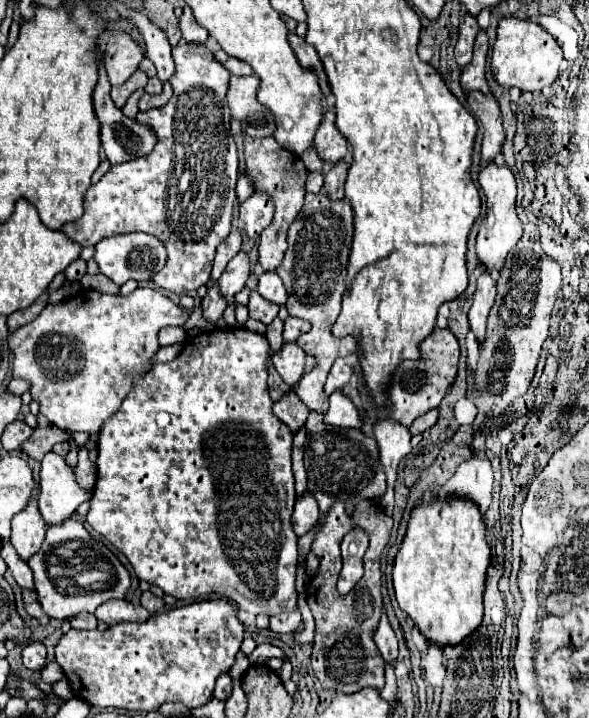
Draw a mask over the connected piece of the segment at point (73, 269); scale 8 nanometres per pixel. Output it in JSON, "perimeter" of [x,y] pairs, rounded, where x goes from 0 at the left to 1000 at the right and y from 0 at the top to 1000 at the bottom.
{"perimeter":[[[138,361],[124,364],[124,366],[110,375],[110,386],[114,386],[114,391],[134,391],[134,389],[144,383],[144,372],[148,372],[144,364],[138,364]]]}

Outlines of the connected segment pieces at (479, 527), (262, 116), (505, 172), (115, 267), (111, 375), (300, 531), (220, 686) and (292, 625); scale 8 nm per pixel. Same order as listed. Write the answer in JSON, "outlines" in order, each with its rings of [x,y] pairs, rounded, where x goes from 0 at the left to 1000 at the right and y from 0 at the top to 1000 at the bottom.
{"outlines":[[[[732,689],[725,698],[711,695],[698,712],[691,742],[667,784],[671,831],[684,854],[708,868],[728,893],[739,893],[742,898],[776,898],[817,868],[823,798],[834,784],[834,765],[827,759],[823,742],[820,717],[800,695],[766,689],[749,695],[742,689]]],[[[392,104],[389,127],[385,127],[385,143],[392,152],[392,166],[402,166],[416,171],[419,188],[426,191],[453,191],[463,185],[463,160],[436,143],[433,135],[436,127],[436,107],[402,107]]],[[[817,224],[813,258],[827,274],[827,297],[810,325],[810,358],[827,375],[837,375],[837,372],[851,375],[857,366],[857,355],[868,350],[868,344],[878,341],[888,325],[885,308],[874,297],[874,274],[878,274],[874,247],[861,230],[844,230],[840,224]]],[[[216,325],[216,327],[192,327],[178,330],[161,341],[158,361],[168,369],[168,380],[182,383],[192,394],[209,397],[219,389],[243,391],[256,389],[277,369],[280,369],[280,344],[273,344],[273,336],[250,325]]],[[[138,403],[124,414],[114,414],[93,425],[80,425],[70,439],[25,458],[15,469],[15,486],[22,489],[22,525],[42,528],[53,536],[53,553],[66,561],[70,575],[87,592],[110,600],[165,603],[171,592],[205,567],[226,531],[246,522],[260,511],[263,492],[270,486],[267,464],[277,455],[311,455],[321,444],[321,433],[297,425],[287,414],[263,403],[229,403],[222,411],[182,411],[158,403]]],[[[518,684],[511,692],[504,692],[501,714],[497,714],[497,737],[511,748],[518,745],[542,723],[542,706],[538,695],[531,695],[528,684]]],[[[382,937],[382,940],[375,940],[375,946],[368,946],[368,954],[365,954],[365,962],[362,962],[362,968],[365,968],[365,974],[375,974],[375,976],[382,976],[389,968],[392,968],[392,943]]],[[[501,848],[501,851],[480,851],[474,857],[463,857],[460,859],[460,868],[457,868],[457,876],[467,879],[467,882],[497,882],[508,870],[511,870],[511,851]]]]}

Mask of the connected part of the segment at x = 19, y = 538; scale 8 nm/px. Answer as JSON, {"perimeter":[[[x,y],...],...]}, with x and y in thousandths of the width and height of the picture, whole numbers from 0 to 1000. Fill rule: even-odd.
{"perimeter":[[[56,695],[56,701],[49,701],[49,706],[42,706],[42,712],[36,712],[22,720],[19,737],[22,737],[19,756],[29,767],[29,773],[39,781],[49,781],[70,765],[70,756],[73,756],[76,740],[80,740],[80,728],[70,723],[59,695]]]}

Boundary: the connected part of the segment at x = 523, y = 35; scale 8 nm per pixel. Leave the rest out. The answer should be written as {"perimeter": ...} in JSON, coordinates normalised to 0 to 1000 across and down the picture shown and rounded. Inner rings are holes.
{"perimeter":[[[854,24],[844,38],[844,57],[834,74],[834,99],[844,116],[854,121],[881,121],[885,127],[919,127],[935,118],[949,102],[956,71],[939,49],[905,29],[878,24]]]}

